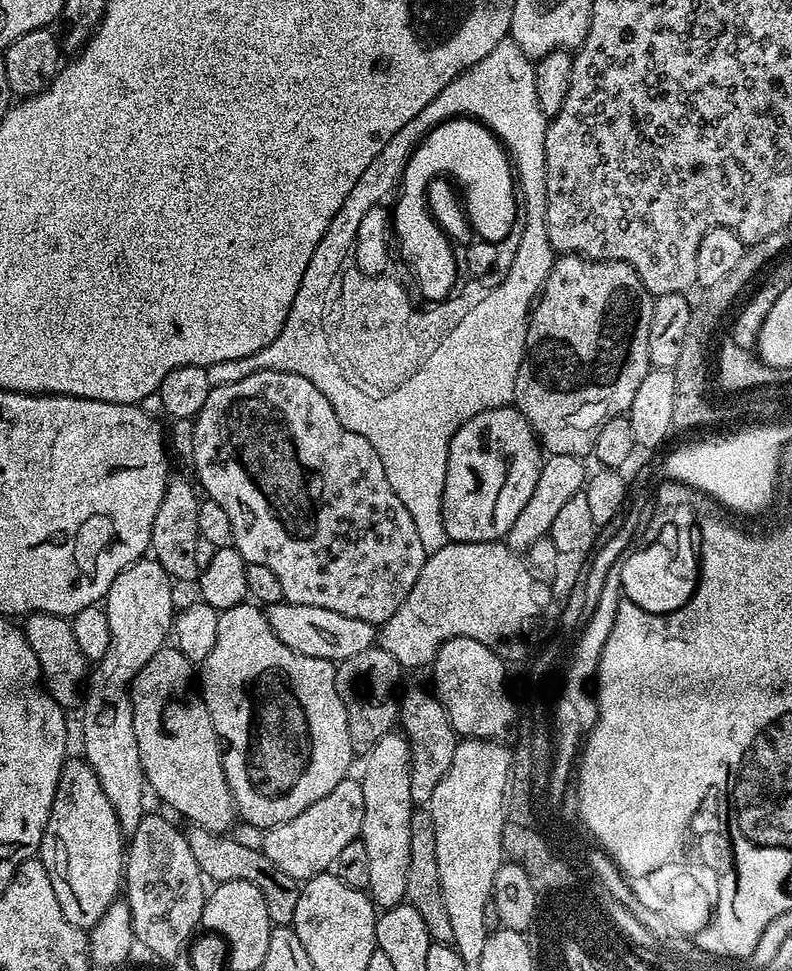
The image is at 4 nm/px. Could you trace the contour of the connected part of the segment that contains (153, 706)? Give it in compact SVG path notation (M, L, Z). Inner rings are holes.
M175 646L161 648L142 670L132 679L130 689L134 710L134 734L138 738L138 756L142 758L142 770L147 787L156 791L156 796L164 804L169 804L180 816L185 816L189 825L205 828L221 834L229 831L232 823L237 823L236 803L232 801L232 791L224 773L222 741L214 730L210 710L204 705L204 698L194 687L194 665Z

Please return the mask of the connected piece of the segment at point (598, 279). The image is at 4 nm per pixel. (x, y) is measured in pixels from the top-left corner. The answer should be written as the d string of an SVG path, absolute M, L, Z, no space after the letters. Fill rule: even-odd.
M560 254L553 259L552 269L546 278L544 288L540 291L540 295L528 317L524 357L520 363L518 378L514 386L514 394L516 395L514 407L524 415L526 422L530 422L532 432L545 453L553 456L566 454L567 456L579 456L581 458L587 457L587 452L589 455L595 449L598 430L602 430L604 423L610 418L623 416L627 413L629 406L634 402L634 394L638 394L638 386L641 384L642 378L646 378L650 367L648 362L650 342L648 339L650 338L650 322L655 305L656 301L652 292L646 290L642 278L634 270L634 266L630 266L626 262L621 260L589 260L587 256L575 254Z

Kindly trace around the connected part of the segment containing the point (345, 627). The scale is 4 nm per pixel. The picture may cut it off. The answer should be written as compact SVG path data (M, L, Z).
M281 602L267 605L266 613L270 630L274 630L274 634L278 634L278 638L290 646L290 650L306 654L310 658L339 662L354 654L362 654L362 650L373 647L378 640L377 625L362 622L358 618L346 618L346 614L338 614L334 610L322 610L322 606Z

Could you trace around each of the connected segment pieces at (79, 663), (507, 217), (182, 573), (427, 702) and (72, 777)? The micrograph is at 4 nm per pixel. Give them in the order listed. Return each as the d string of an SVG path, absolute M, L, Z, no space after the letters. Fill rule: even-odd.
M29 612L27 616L23 617L22 627L26 642L30 642L30 650L34 650L34 658L38 658L43 683L54 698L54 702L58 702L60 707L65 710L71 710L75 704L77 707L82 700L82 685L90 671L90 661L82 654L82 649L74 639L71 619L45 612Z
M457 121L448 124L448 128L440 128L440 132L432 132L432 136L428 136L428 144L420 148L420 156L416 156L416 160L412 160L412 168L408 168L408 188L404 188L404 204L400 204L400 212L404 212L404 216L400 216L400 224L404 224L404 228L412 228L412 248L408 248L408 252L412 252L412 260L420 264L420 268L414 270L417 279L420 279L417 291L425 294L426 298L433 299L444 298L456 285L456 280L460 278L460 256L464 256L464 252L448 252L448 248L444 248L444 232L452 232L452 230L448 230L448 226L442 222L436 208L432 206L432 196L428 196L428 188L432 186L436 168L444 168L446 174L458 176L451 181L456 186L463 185L469 179L488 180L485 188L468 186L468 194L466 194L466 186L464 186L458 192L466 222L470 222L470 226L478 224L478 230L485 236L482 246L476 248L484 248L487 251L487 247L493 246L494 249L498 249L500 244L508 244L508 240L500 240L500 236L512 236L512 232L520 232L520 228L524 228L524 212L516 212L516 196L512 196L508 164L504 164L504 156L500 156L500 148L496 148L496 142L488 136L488 131L480 131L475 124L467 124L467 121ZM428 264L452 264L452 268L428 268Z
M169 479L166 486L166 494L162 494L162 502L158 505L158 514L154 514L154 526L152 527L151 555L166 570L166 574L173 581L184 584L199 581L202 567L202 541L198 530L198 506L201 497L194 487L193 481Z
M412 688L405 696L403 693L398 712L401 731L409 740L411 750L411 800L415 805L424 806L429 803L434 788L452 764L458 737L445 708L429 691L427 693L420 688Z
M65 759L64 769L58 778L58 786L54 794L54 802L50 806L46 830L42 834L38 858L46 866L46 874L50 874L50 883L54 886L58 906L62 906L62 914L66 914L66 922L90 930L121 895L124 883L126 834L120 829L118 814L114 806L110 806L110 798L106 798L87 760L72 759Z

